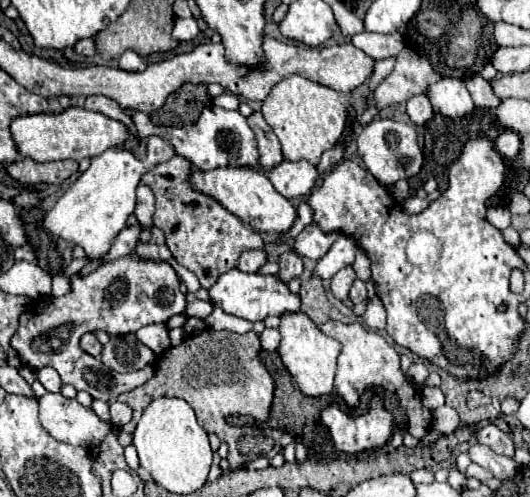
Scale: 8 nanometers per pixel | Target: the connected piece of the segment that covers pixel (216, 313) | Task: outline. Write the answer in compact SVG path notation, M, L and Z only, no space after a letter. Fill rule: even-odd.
M219 306L213 308L211 316L205 320L207 326L211 326L213 330L231 330L231 332L237 332L237 334L247 334L253 324L249 320L243 320L243 318L237 318L233 314L227 314L223 312Z

